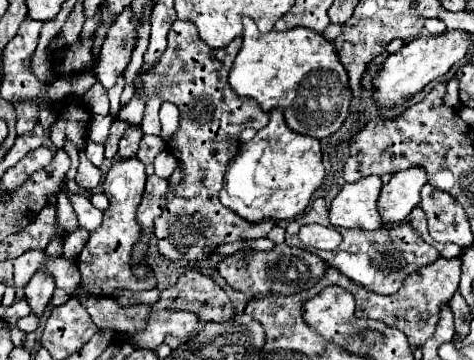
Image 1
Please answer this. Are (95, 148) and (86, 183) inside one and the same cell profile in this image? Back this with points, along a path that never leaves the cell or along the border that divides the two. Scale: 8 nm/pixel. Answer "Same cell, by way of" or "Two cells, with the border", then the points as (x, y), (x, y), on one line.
Two cells, with the border (84, 149), (85, 153), (87, 154), (87, 157), (89, 158), (89, 161), (91, 161), (93, 165), (99, 167)

